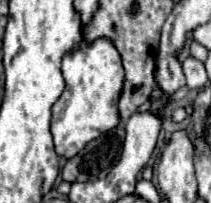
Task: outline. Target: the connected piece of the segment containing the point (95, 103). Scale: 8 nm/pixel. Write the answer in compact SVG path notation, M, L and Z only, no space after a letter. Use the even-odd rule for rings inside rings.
M97 40L91 46L81 42L81 48L63 58L65 92L53 106L51 134L55 152L63 158L73 158L87 142L99 138L119 124L117 100L123 86L123 66L117 48L109 40Z

